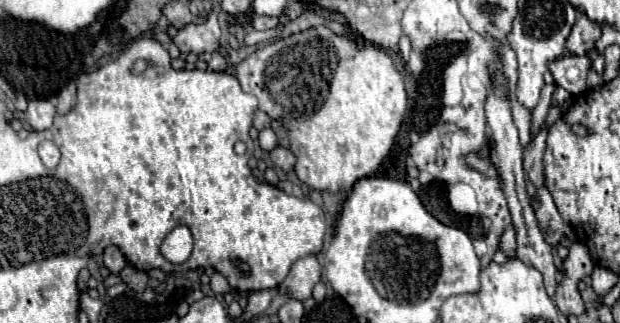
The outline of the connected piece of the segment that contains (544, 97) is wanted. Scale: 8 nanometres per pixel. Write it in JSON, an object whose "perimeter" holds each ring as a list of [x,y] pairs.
{"perimeter":[[[546,84],[541,90],[540,100],[532,111],[532,127],[531,139],[544,126],[548,110],[551,106],[552,93],[554,92],[555,84]]]}

